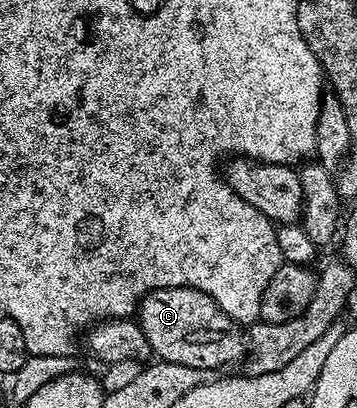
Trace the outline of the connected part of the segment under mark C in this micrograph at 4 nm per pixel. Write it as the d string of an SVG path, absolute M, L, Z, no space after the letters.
M157 288L142 298L136 319L159 361L180 363L213 370L243 359L248 351L248 336L208 294L195 288Z

